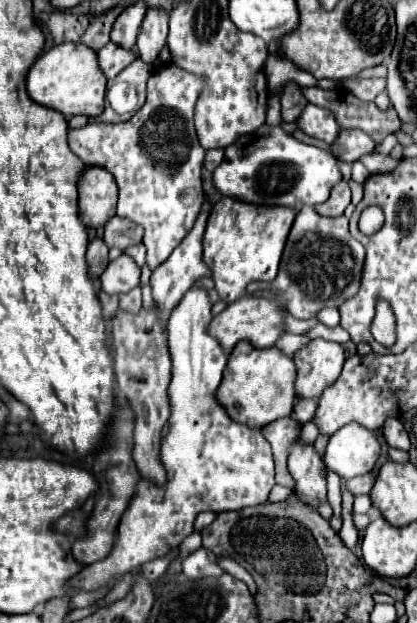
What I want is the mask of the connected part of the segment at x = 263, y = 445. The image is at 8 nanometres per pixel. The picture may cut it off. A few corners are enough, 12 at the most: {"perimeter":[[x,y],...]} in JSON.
{"perimeter":[[205,289],[167,323],[167,483],[139,479],[99,591],[165,557],[201,511],[261,505],[275,485],[261,429],[215,397],[227,355]]}

